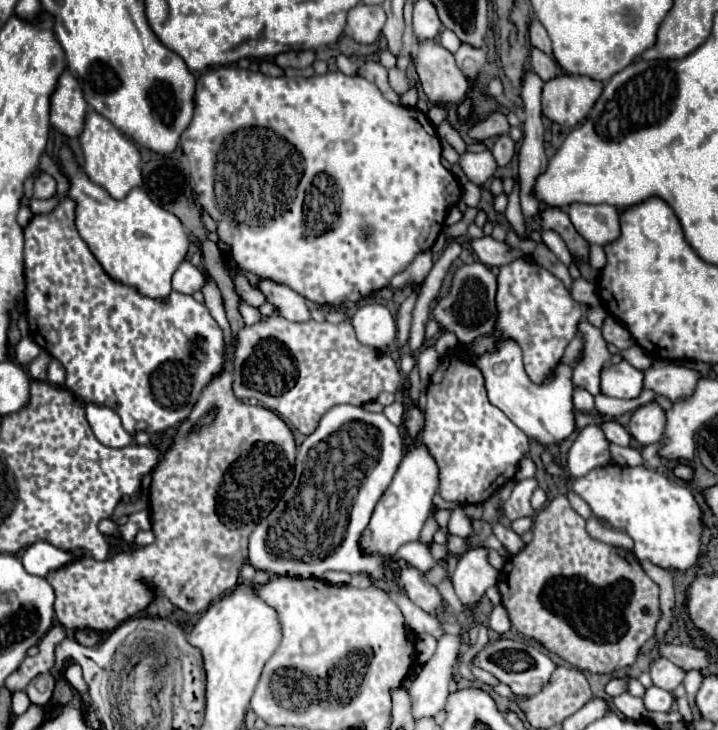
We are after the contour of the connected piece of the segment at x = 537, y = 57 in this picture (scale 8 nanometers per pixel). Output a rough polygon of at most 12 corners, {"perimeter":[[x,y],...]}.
{"perimeter":[[538,48],[530,52],[530,66],[544,82],[556,76],[554,58]]}

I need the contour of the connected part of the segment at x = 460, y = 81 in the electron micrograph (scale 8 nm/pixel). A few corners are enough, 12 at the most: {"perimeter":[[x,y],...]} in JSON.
{"perimeter":[[436,40],[418,44],[418,80],[436,104],[464,98],[468,80]]}

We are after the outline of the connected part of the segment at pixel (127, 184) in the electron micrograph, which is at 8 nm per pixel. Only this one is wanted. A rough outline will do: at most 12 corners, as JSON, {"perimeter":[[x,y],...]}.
{"perimeter":[[94,110],[84,174],[114,200],[142,186],[140,152]]}

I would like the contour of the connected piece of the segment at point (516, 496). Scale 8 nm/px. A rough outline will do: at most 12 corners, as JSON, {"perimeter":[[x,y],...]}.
{"perimeter":[[536,478],[516,484],[500,514],[510,522],[535,516],[531,506]]}

